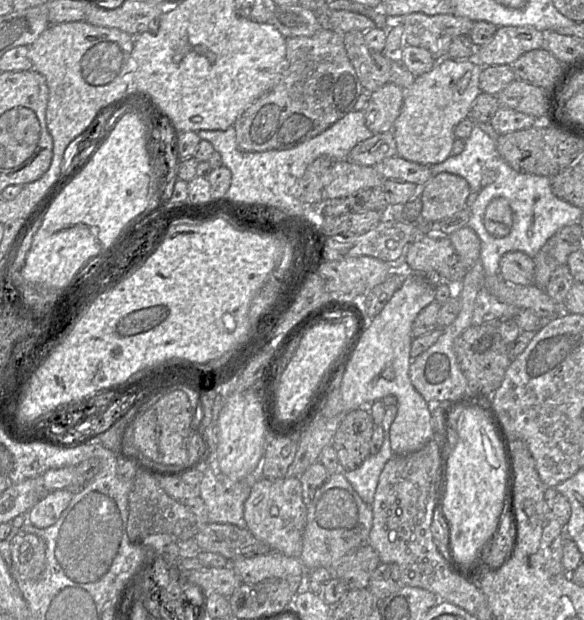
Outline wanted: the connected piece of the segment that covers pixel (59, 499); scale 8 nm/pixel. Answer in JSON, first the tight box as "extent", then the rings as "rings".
{"extent":[27,489,74,528],"rings":[[[69,489],[46,494],[27,512],[27,521],[38,528],[53,525],[69,505],[73,494],[74,491]]]}

